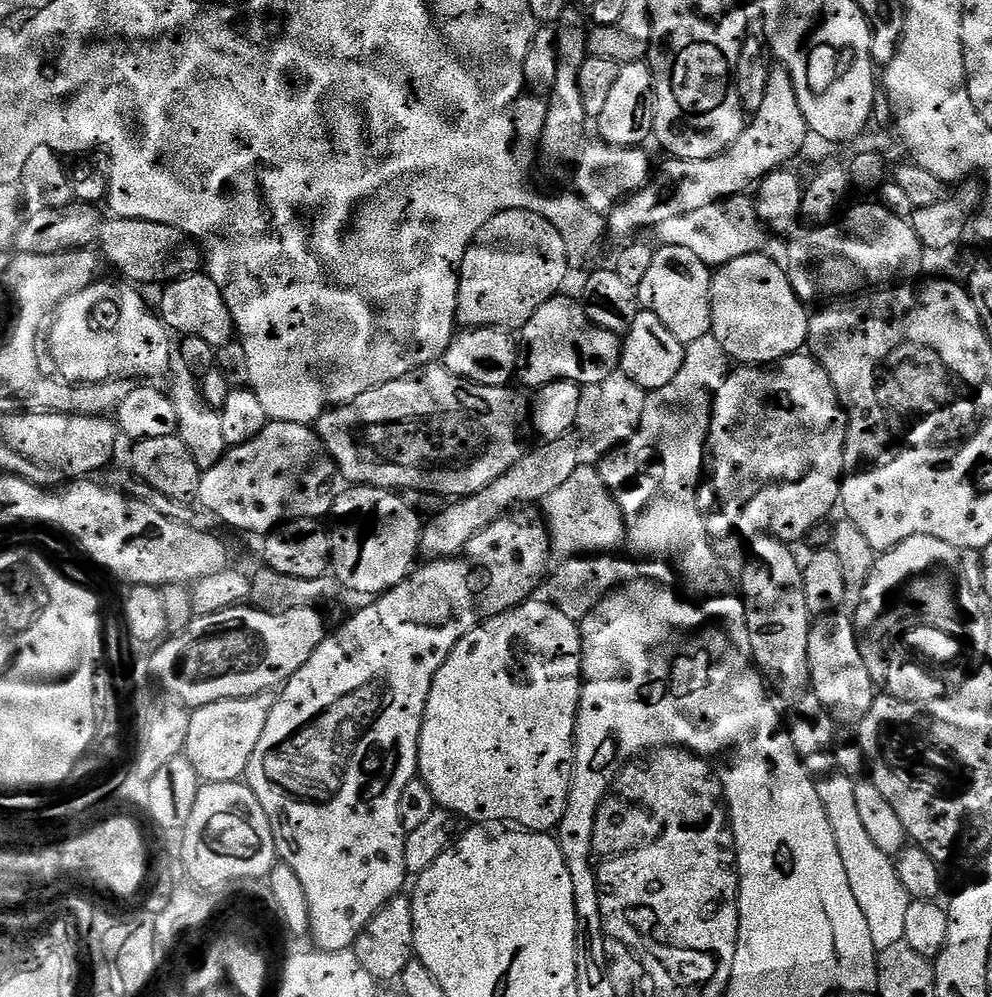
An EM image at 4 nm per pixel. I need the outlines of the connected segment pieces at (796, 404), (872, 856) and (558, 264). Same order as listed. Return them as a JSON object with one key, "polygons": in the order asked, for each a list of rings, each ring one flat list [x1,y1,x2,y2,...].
{"polygons":[[[811,354,788,356,775,366,740,366,729,371,726,382,722,382,722,390,716,392,716,401,712,407,712,421,708,427,706,443,706,468,710,476,712,472,710,485,716,492,717,501,722,505,724,516,730,518,730,526,744,538,768,535,785,542,803,541,811,528,816,523,827,521,832,516,832,507,840,504,840,481,844,474,844,443,847,433,848,418,844,415,844,407,830,382,830,374,822,370,822,366]],[[829,774,817,783,816,789,818,798,822,798,826,818,830,818,830,830,834,830,834,842,838,842,838,855,846,869,850,890,866,918,866,927,870,929,870,938,877,953,886,950,886,946,904,943,906,910,912,905,913,899,898,878,893,857,878,850,878,846,874,846,874,841,867,833,866,826,862,826,858,802,854,799,856,790,853,781,846,776]],[[526,210,491,216,460,263,457,321,465,329,519,330,534,318,538,306,557,295,570,273,568,247,546,218]]]}

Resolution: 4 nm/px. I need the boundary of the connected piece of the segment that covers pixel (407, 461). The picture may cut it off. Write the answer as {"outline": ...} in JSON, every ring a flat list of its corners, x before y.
{"outline":[[443,363,427,364,402,378,394,378,394,382,386,382,382,386,374,386,366,390,366,394,358,394,345,404,339,404,336,408,329,408,320,415,314,425,315,432,324,444,325,450,332,456,338,470,344,475,347,483,352,486,367,486,369,488,387,488,389,490,405,490,413,488,424,492,436,492,443,498,463,498,473,496,475,492,486,490,490,482,496,478,502,478,510,466,519,462,526,451,524,445,524,427,530,424,530,400,523,396,523,391,515,392,515,387,482,386,469,380,458,378,458,374,450,374,450,370,444,368]]}

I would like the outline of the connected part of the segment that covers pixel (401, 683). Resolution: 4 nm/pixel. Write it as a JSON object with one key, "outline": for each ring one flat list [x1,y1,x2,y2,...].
{"outline":[[512,510,507,514,499,516,494,523,486,526,478,534,474,534,470,538,470,542,464,547,463,552,458,556,451,558,438,558,433,562,428,562,428,565,417,567,412,575,407,580,403,580,398,586,394,586,389,592,382,596,375,597,365,608,360,608,340,629,329,631,328,635,324,637,322,643,318,646,318,650,314,650,314,654,310,654,310,658,306,662,306,666,302,666,302,670,295,672,292,677,288,679,288,683,283,688,279,689,278,695,273,699,272,709,270,710,270,718,266,718,266,730,262,730,262,738,258,738,258,746,254,746,254,754,250,754,250,762,248,763,248,771,246,773,246,783,248,787,254,790,254,794,258,798,258,802,262,806,262,810,266,810,266,818,270,822,270,830,274,834,274,846,276,847,276,855,283,863,290,866,290,870,294,870,294,874,298,874,298,882,302,882,302,890,306,890,306,902,310,906,310,926,308,931,310,933,310,940,313,940,315,947,321,952,347,952,355,945,356,940,362,934,362,930,370,922,370,918,374,914,378,914,378,910,382,910,382,906,386,906,386,902,390,902,394,897,401,895,405,891,406,885,409,883,410,877,406,870,406,846,404,845,405,831,401,820,398,819,398,801,402,798,402,790,406,790,406,785,411,780,417,779,418,765,420,763,420,731,422,730,422,722,424,721,424,711,426,710,426,702,430,698,430,686,434,682,434,674,438,674,438,670,442,666,442,662,446,662,446,658,450,654,450,650,454,650,454,646,466,634,470,634,470,630,474,630,479,624,484,621,494,618,498,614,505,612,507,608,516,608,519,604,523,604,525,600,533,595,532,592,544,584,546,577,550,572,550,565,548,566,548,556,552,552,552,543,548,540,548,525,544,522,544,517,536,510]]}

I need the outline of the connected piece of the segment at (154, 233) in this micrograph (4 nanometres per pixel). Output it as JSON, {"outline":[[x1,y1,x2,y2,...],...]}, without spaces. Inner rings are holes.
{"outline":[[108,218,103,221,98,237,98,248,103,259,121,272,125,281,137,286,157,284,163,286,184,276,194,276,202,268,202,249,182,230,162,226,162,222,121,220]]}

